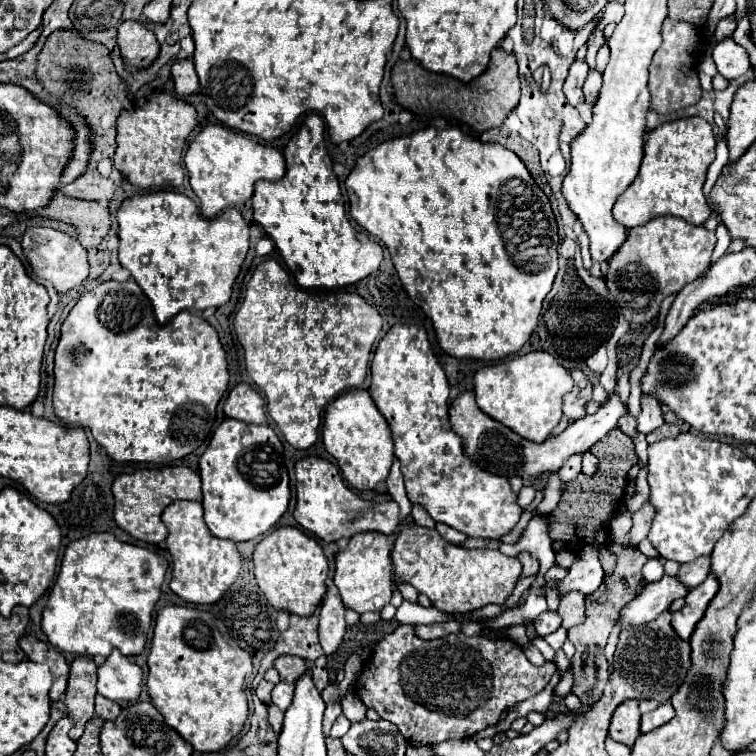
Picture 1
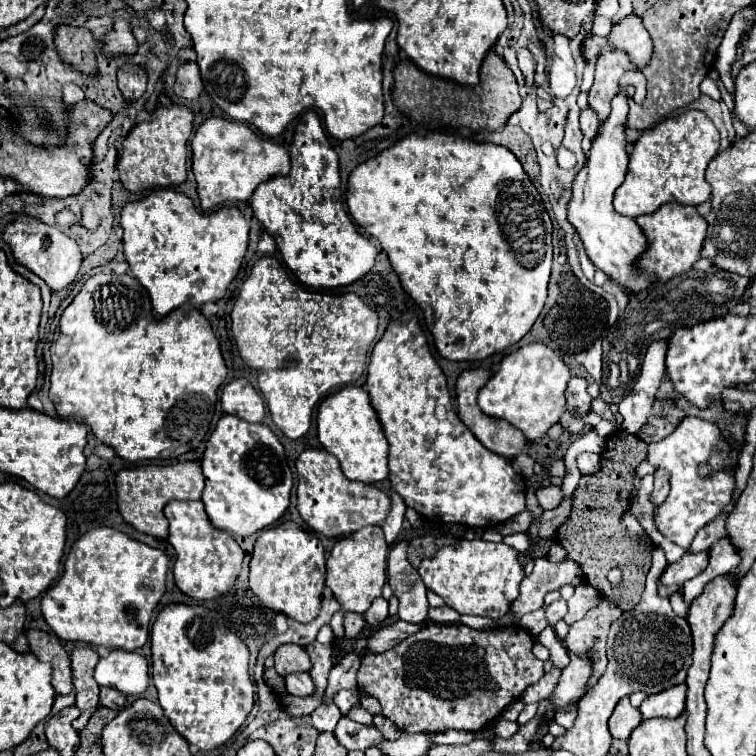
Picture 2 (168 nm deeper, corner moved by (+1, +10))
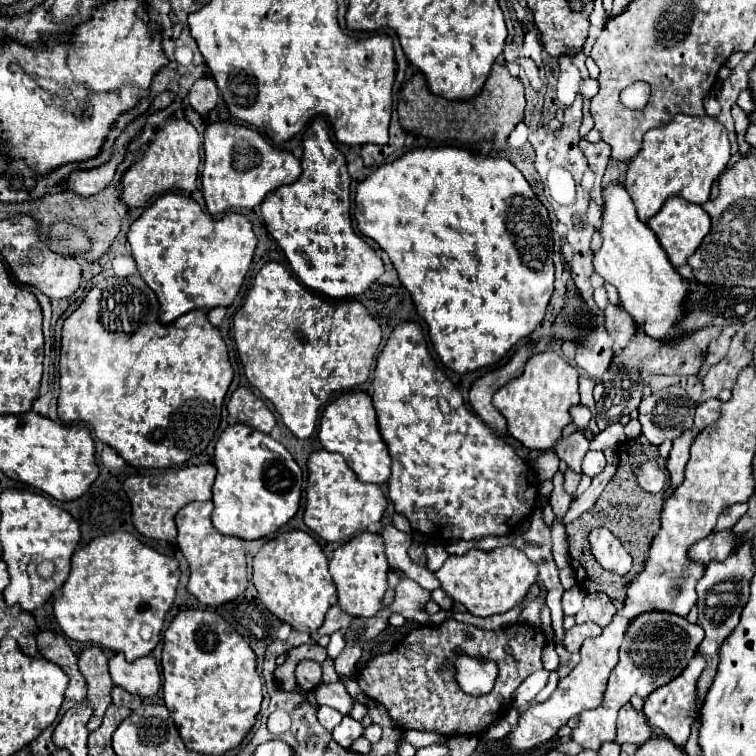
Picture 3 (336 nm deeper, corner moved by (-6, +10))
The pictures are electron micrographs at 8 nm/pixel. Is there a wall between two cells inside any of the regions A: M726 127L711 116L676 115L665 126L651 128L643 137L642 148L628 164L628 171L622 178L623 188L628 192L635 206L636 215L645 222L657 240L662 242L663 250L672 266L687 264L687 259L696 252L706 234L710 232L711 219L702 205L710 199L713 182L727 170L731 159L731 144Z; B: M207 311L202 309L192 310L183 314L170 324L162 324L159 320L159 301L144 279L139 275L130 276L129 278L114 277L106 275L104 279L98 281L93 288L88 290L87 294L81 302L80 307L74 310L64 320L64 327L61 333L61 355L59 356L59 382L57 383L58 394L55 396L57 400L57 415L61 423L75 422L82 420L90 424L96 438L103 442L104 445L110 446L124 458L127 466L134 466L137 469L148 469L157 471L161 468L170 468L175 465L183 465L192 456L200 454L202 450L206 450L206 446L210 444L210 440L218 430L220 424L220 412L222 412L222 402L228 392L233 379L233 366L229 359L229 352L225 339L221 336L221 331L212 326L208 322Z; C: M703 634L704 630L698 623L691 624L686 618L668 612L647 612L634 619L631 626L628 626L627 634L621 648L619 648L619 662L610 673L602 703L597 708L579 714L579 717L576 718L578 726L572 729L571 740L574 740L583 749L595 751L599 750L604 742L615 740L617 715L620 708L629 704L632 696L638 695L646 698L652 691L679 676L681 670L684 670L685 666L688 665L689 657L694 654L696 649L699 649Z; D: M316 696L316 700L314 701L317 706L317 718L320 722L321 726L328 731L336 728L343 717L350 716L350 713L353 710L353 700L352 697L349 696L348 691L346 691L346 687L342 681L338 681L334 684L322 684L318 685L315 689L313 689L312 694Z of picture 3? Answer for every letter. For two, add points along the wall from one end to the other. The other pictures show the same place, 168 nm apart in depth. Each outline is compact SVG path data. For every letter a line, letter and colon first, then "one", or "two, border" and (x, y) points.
A: two, border (701, 205), (692, 203), (684, 197), (674, 194), (645, 222)
B: one
C: one
D: two, border (317, 706), (319, 704), (327, 705), (336, 709), (343, 716)

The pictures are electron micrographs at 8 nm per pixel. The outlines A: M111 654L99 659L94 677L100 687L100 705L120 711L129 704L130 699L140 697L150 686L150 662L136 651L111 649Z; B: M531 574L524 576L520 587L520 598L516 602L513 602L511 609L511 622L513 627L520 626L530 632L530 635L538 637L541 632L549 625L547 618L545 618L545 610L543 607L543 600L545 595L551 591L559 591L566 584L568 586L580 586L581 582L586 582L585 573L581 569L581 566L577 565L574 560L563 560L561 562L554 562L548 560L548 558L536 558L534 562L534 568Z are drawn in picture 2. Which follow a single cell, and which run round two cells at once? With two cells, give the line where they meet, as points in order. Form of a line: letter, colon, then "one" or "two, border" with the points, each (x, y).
A: two, border (100, 687), (113, 687), (124, 693), (129, 699)
B: two, border (542, 607), (527, 612), (520, 619), (519, 624)

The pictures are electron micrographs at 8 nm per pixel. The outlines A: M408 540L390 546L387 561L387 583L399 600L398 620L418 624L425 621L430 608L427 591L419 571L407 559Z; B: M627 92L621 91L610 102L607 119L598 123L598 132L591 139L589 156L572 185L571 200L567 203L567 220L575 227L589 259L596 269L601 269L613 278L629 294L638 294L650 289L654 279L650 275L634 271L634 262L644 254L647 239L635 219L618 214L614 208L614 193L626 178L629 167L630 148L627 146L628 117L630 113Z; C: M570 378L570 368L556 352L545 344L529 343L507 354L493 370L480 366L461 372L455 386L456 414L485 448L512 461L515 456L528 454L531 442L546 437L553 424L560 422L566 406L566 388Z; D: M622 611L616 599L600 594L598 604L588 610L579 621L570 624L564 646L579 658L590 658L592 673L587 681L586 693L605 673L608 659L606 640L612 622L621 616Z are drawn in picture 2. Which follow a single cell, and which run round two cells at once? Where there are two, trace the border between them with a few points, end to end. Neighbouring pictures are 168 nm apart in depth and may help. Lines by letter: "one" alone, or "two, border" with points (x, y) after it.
A: one
B: one
C: two, border (492, 370), (478, 390), (476, 398), (478, 407), (488, 415), (505, 419), (531, 441)
D: one

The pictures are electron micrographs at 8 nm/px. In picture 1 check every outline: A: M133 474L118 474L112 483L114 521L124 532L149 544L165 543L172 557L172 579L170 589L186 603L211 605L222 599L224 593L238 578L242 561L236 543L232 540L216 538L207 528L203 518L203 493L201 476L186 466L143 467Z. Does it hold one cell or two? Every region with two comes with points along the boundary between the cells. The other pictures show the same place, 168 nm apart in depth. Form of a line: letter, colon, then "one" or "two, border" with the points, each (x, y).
A: two, border (200, 502), (178, 499), (172, 501), (161, 512), (161, 522), (167, 529), (165, 541)

